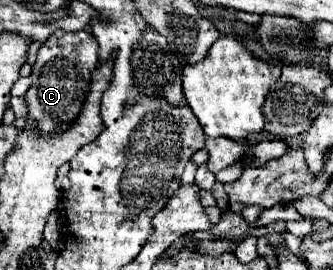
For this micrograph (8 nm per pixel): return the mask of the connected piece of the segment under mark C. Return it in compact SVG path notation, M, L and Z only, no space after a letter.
M54 31L46 43L38 49L36 65L32 69L32 85L26 93L28 101L28 127L38 125L42 133L50 133L58 125L70 125L86 99L86 93L90 89L90 77L92 69L98 65L98 41L86 33L66 33L66 31Z

